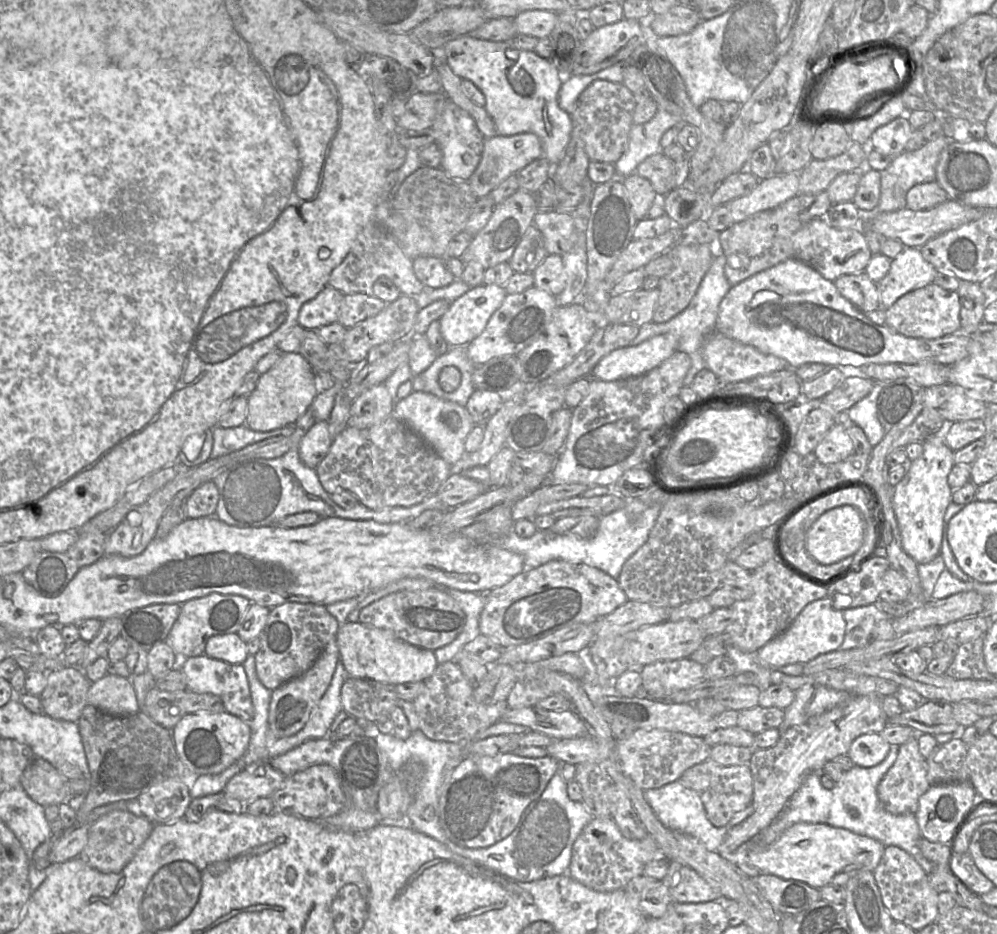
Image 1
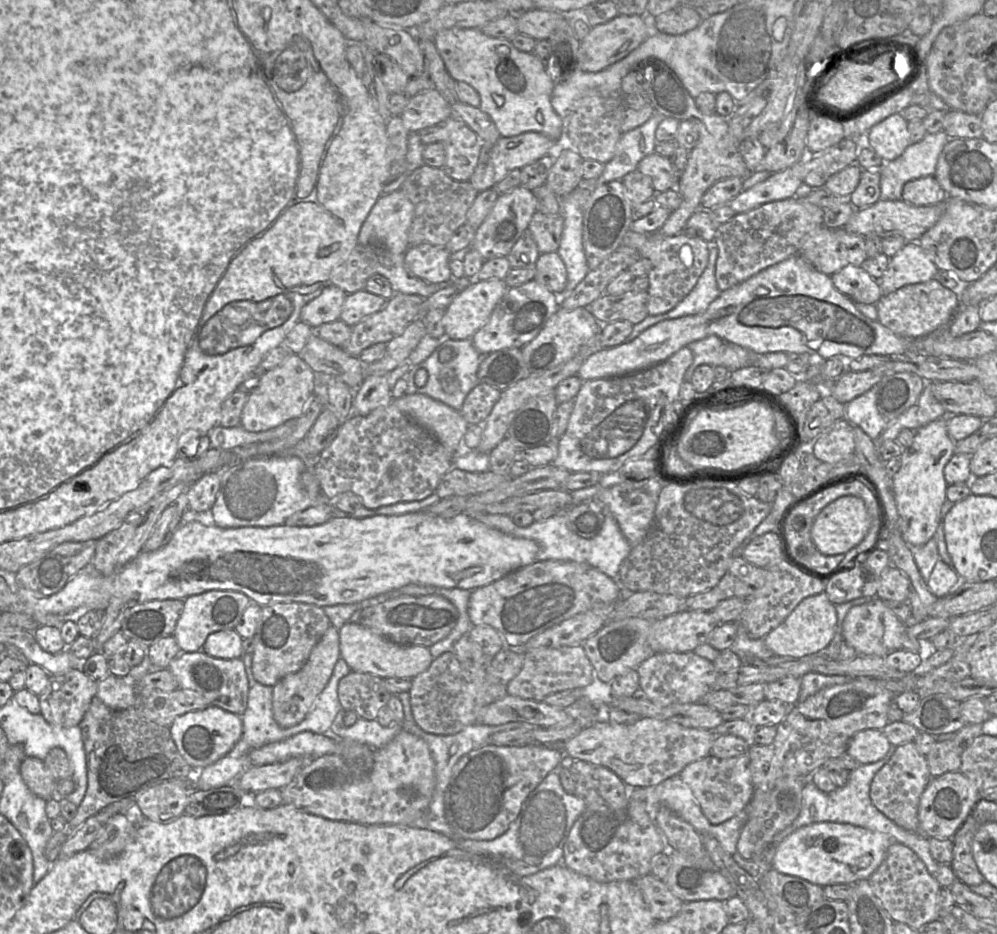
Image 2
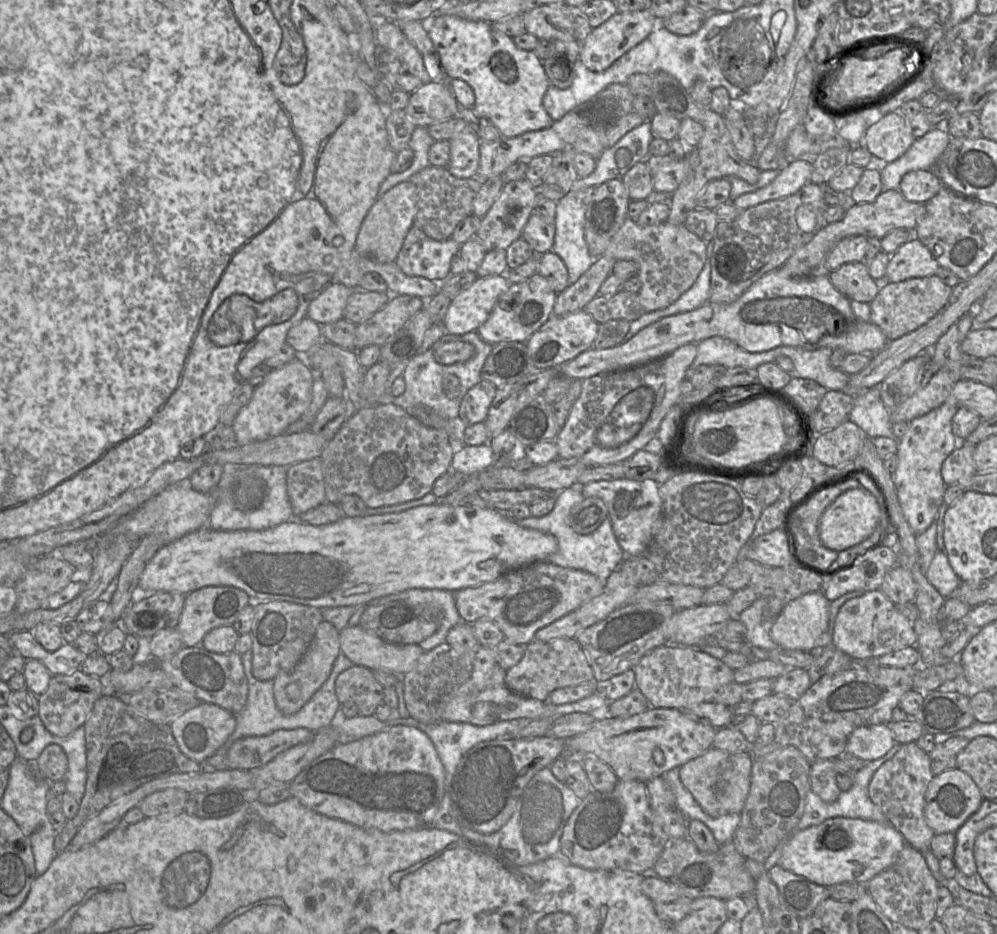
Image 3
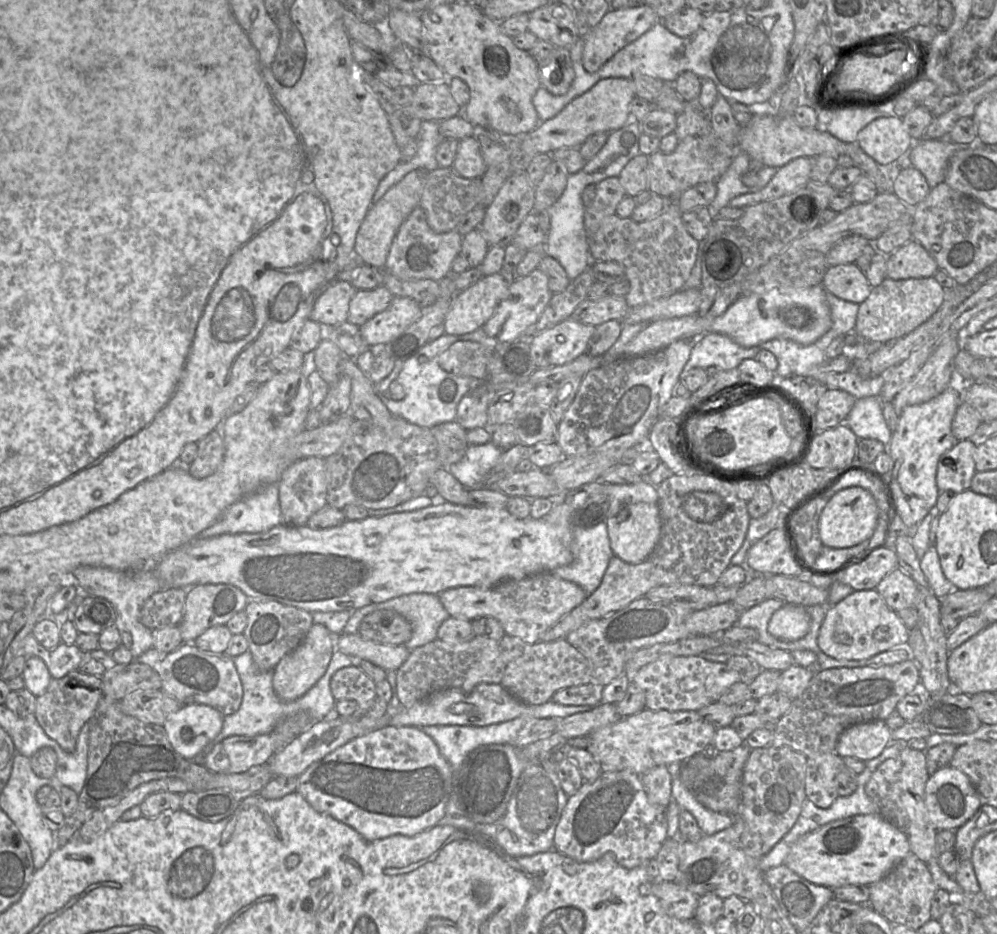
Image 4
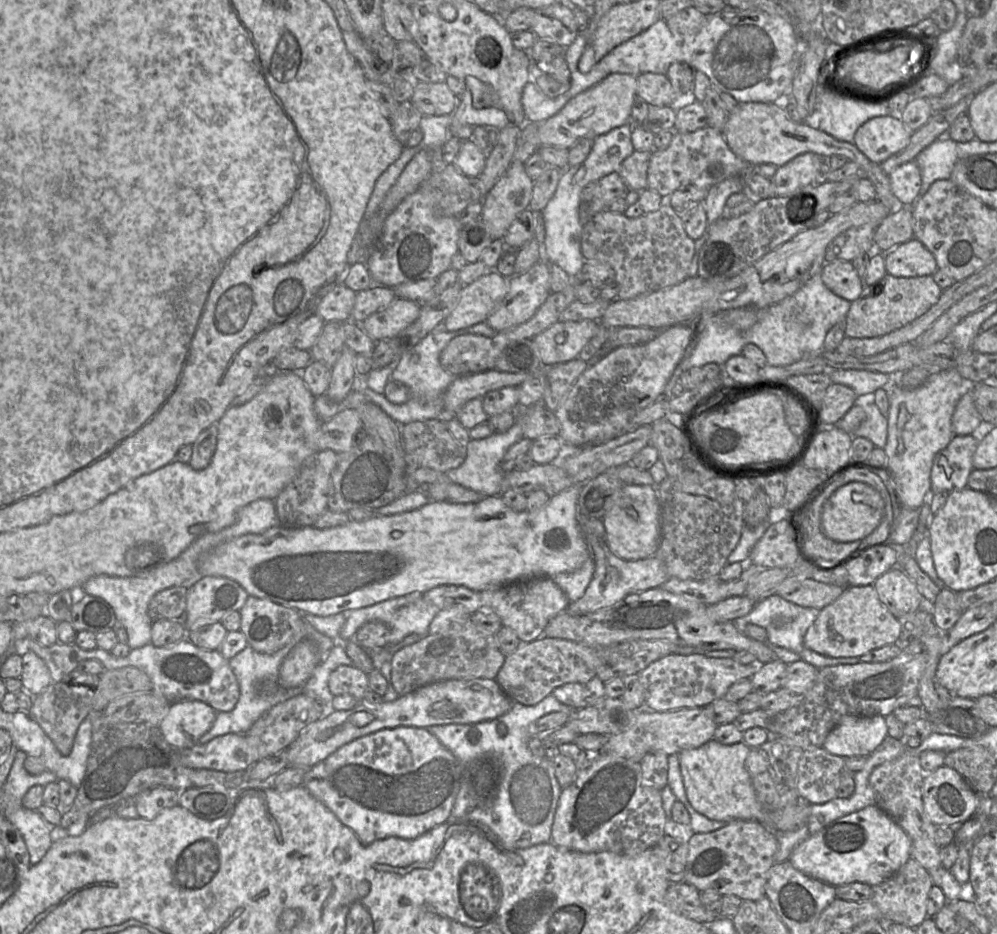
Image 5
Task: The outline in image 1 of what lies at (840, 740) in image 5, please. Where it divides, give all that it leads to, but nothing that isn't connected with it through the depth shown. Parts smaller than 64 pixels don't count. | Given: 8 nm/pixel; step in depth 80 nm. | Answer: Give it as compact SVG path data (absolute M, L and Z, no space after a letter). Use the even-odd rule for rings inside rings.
M867 733L852 742L848 755L855 765L869 768L880 764L888 755L890 747L880 733Z

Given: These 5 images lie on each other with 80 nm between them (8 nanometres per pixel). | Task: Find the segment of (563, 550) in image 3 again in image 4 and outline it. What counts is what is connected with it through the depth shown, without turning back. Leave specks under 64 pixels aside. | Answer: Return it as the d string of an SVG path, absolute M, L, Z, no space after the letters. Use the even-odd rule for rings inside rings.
M606 520L591 528L572 526L573 561L557 567L552 573L581 586L587 595L601 584L610 559L614 556Z

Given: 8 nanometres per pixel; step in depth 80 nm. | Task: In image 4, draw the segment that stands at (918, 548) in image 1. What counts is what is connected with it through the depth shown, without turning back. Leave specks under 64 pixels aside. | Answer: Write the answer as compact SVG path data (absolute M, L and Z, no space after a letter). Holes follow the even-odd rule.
M962 384L952 385L927 403L903 409L890 444L886 446L885 452L893 460L893 469L888 476L891 490L898 515L909 528L909 533L935 507L939 495L936 484L938 462L958 442L952 434L952 422L961 403L961 387Z

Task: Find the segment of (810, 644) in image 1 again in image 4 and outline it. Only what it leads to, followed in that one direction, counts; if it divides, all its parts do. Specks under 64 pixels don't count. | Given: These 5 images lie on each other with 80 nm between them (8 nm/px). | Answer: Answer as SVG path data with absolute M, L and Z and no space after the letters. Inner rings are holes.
M785 604L770 618L768 631L781 640L795 641L809 632L811 618L802 605Z

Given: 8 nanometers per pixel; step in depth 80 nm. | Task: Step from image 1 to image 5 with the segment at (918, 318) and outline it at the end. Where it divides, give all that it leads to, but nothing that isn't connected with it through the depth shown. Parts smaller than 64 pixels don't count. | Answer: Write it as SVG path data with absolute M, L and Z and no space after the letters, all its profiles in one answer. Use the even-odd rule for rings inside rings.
M887 273L877 284L864 284L860 297L851 302L845 317L845 336L873 338L900 329L920 318L937 304L942 292L933 276L904 278Z

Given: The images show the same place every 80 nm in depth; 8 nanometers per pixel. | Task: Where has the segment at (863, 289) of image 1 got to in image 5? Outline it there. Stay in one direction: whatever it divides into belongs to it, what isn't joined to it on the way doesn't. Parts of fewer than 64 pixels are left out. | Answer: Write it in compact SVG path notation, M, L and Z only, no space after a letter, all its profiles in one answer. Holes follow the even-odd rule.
M850 261L826 262L821 277L823 283L836 295L852 302L860 297L864 281Z

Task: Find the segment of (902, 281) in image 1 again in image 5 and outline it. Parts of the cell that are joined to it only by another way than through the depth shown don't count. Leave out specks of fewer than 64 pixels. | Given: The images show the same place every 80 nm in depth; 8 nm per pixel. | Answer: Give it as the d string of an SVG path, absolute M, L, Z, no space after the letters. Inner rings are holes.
M916 238L884 253L886 272L895 277L933 276L938 270L934 255Z

